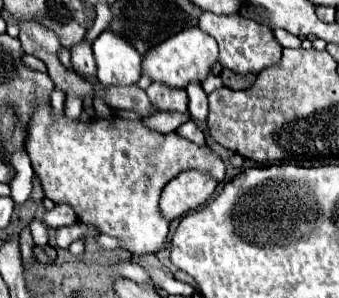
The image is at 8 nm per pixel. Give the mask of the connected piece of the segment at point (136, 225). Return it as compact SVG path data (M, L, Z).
M50 103L34 105L26 151L48 199L72 205L82 223L120 239L122 247L134 255L158 253L166 243L170 223L160 213L160 193L168 181L188 169L204 169L218 181L226 175L224 163L208 147L200 147L176 131L158 133L140 119L130 121L118 115L76 123L66 115L54 115Z

